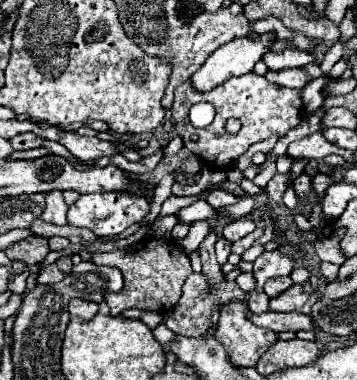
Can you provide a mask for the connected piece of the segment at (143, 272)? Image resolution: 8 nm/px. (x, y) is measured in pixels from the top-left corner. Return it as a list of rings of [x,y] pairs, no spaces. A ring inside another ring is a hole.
[[[148,239],[144,243],[126,247],[122,251],[112,253],[94,253],[92,261],[96,265],[112,265],[118,267],[124,275],[124,291],[120,293],[106,293],[106,303],[110,305],[110,315],[120,315],[124,309],[150,309],[164,313],[178,303],[182,295],[182,283],[192,273],[192,265],[188,255],[178,251],[176,241],[158,243],[156,239]]]

